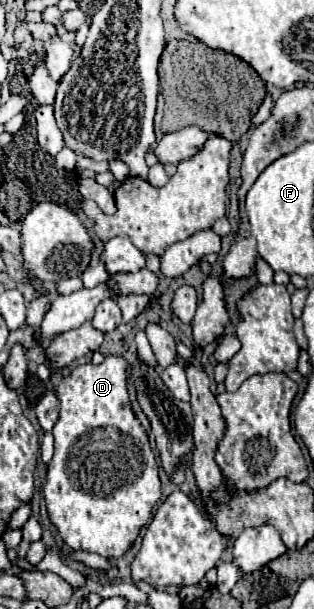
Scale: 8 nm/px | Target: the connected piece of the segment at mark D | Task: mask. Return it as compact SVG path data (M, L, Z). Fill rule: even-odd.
M106 356L98 366L82 364L74 368L60 382L56 396L60 402L60 416L52 430L54 458L48 466L44 484L48 518L72 550L94 552L104 558L120 558L138 538L140 528L152 518L152 508L160 500L158 464L150 450L148 434L130 406L126 360L120 356Z

